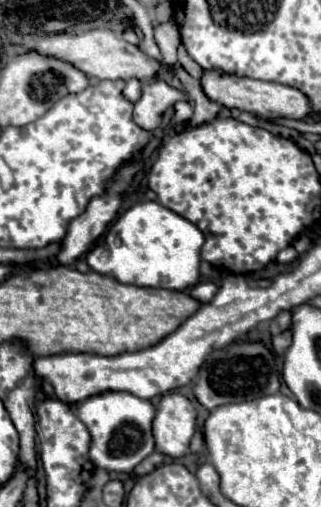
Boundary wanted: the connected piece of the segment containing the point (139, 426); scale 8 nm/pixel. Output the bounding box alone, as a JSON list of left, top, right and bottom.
[78,392,156,472]

